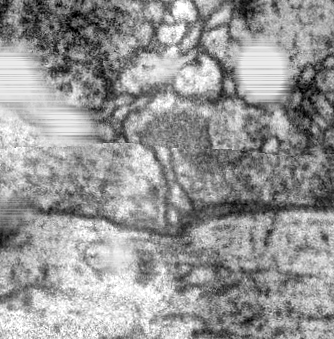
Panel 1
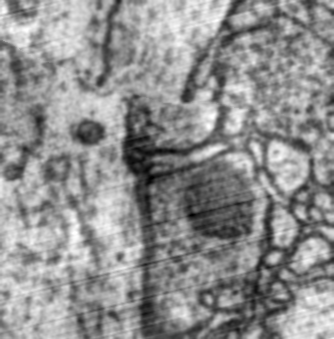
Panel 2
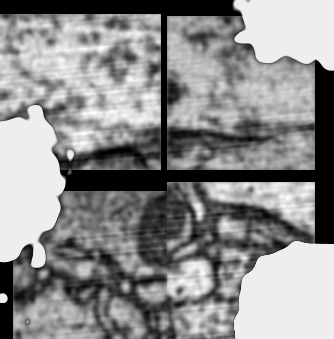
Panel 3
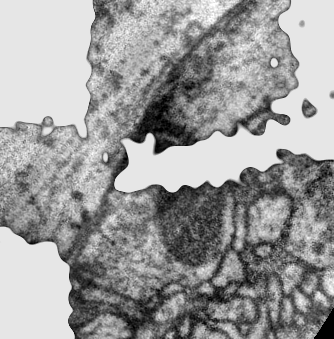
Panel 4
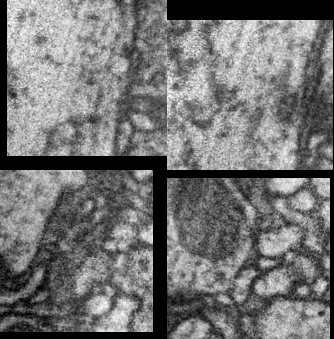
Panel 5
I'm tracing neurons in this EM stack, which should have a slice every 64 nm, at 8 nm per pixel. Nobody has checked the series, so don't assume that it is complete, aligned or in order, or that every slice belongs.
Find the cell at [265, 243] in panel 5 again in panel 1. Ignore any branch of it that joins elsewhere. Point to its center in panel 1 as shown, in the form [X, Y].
[201, 77]

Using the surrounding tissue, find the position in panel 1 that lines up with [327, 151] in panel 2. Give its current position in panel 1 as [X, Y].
[116, 30]

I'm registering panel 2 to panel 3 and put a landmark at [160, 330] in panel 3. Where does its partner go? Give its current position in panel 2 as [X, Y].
[329, 224]

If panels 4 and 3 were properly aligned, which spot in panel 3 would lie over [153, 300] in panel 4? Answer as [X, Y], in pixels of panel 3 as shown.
[87, 254]

